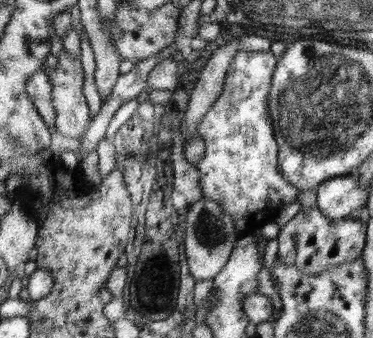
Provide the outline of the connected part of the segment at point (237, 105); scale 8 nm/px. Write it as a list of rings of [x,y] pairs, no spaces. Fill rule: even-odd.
[[[240,51],[234,56],[225,76],[223,93],[210,107],[196,132],[205,142],[202,161],[196,165],[200,173],[200,188],[203,198],[217,202],[233,218],[240,235],[255,234],[266,223],[275,222],[278,212],[296,202],[296,186],[284,177],[279,169],[279,145],[273,116],[268,115],[267,98],[278,58],[271,51]]]

